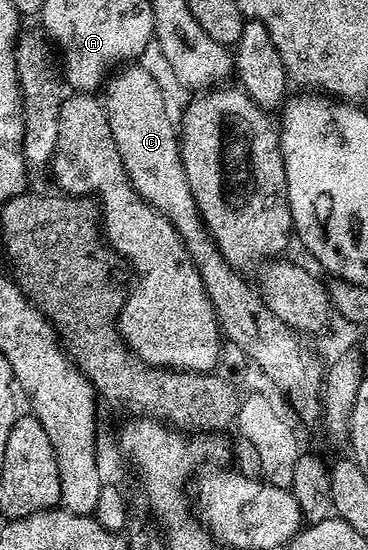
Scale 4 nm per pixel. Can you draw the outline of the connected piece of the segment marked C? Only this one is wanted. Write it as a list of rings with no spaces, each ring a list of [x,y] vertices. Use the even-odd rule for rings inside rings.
[[[128,64],[117,69],[109,77],[106,83],[108,98],[106,97],[106,109],[110,120],[110,132],[114,136],[114,144],[118,144],[118,156],[122,156],[122,164],[126,168],[128,178],[132,186],[150,203],[162,216],[166,216],[174,224],[174,228],[180,233],[180,239],[186,244],[194,264],[200,267],[202,284],[214,304],[216,318],[220,322],[223,337],[232,342],[288,397],[292,410],[304,422],[312,422],[322,414],[322,391],[325,383],[325,367],[320,367],[320,358],[303,342],[297,331],[291,330],[264,302],[263,297],[255,285],[252,286],[244,279],[245,275],[236,270],[222,256],[222,252],[216,247],[216,242],[205,226],[198,204],[194,200],[194,192],[190,192],[190,180],[186,180],[186,168],[180,155],[180,139],[178,126],[168,115],[168,102],[164,99],[164,90],[160,82],[144,66],[140,64]]]

